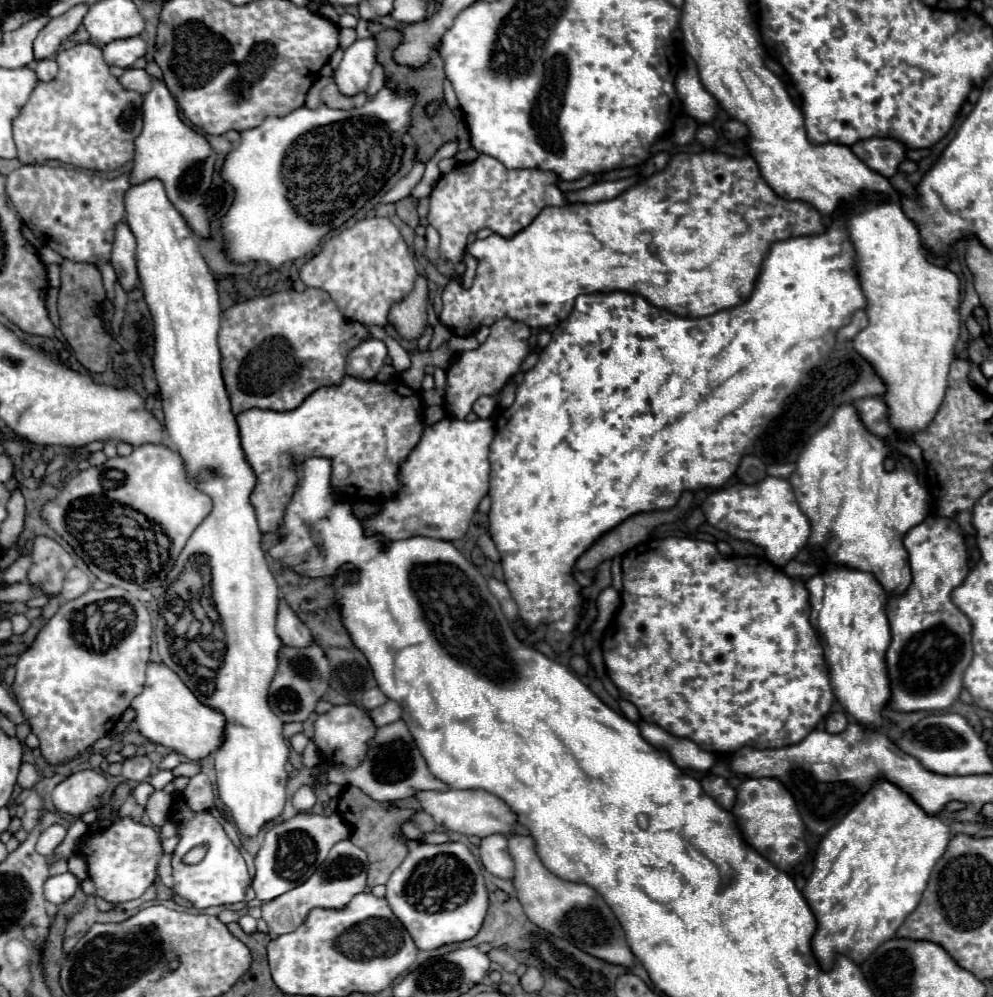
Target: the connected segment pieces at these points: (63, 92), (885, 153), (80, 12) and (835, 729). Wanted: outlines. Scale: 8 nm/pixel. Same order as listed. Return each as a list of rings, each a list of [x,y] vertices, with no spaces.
[[[83,42],[57,54],[59,74],[51,82],[39,82],[21,114],[13,120],[13,138],[17,144],[19,160],[23,164],[43,164],[43,160],[59,160],[87,170],[119,170],[123,164],[133,160],[133,142],[143,128],[143,94],[131,92],[111,76],[109,66],[103,60],[101,48]]]
[[[869,138],[851,146],[851,152],[863,164],[867,164],[873,172],[883,176],[893,176],[897,172],[899,162],[905,158],[905,148],[901,142],[891,138]]]
[[[77,4],[71,10],[67,10],[63,16],[51,18],[49,24],[35,38],[35,44],[33,44],[35,60],[55,56],[59,46],[79,28],[79,24],[83,22],[83,16],[87,14],[87,10],[89,10],[87,4]]]
[[[833,712],[833,714],[829,714],[827,720],[825,720],[825,730],[831,732],[831,734],[843,732],[845,726],[847,726],[847,716],[845,716],[843,712]]]

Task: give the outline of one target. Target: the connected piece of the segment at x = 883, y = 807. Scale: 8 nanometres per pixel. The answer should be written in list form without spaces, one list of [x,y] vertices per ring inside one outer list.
[[[877,782],[863,796],[863,800],[823,836],[814,859],[813,874],[803,888],[803,896],[817,918],[811,950],[819,960],[819,966],[829,970],[835,962],[835,954],[847,956],[859,964],[867,960],[875,948],[891,940],[903,920],[917,908],[929,874],[939,856],[943,856],[949,840],[951,834],[945,820],[923,812],[905,792],[901,792],[891,782]]]

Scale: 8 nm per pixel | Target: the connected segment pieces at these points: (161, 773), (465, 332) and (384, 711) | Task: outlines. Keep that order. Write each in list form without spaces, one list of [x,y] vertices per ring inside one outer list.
[[[157,770],[157,772],[153,772],[153,776],[149,776],[149,782],[155,790],[163,790],[165,784],[171,782],[171,780],[173,780],[171,770]]]
[[[707,148],[707,152],[703,150],[699,154],[675,154],[665,170],[631,186],[613,200],[543,208],[527,228],[521,228],[511,238],[491,234],[467,244],[463,256],[477,260],[471,288],[463,288],[463,274],[455,270],[453,262],[439,258],[439,232],[433,226],[427,226],[427,248],[423,254],[437,272],[449,278],[441,294],[441,324],[445,324],[453,336],[473,336],[481,326],[491,326],[501,318],[519,320],[529,328],[549,328],[571,314],[579,294],[599,290],[633,292],[649,304],[683,318],[711,316],[749,298],[771,242],[819,234],[823,230],[825,222],[821,214],[807,202],[777,196],[759,174],[757,162],[751,156],[729,158],[727,154]]]
[[[387,700],[387,704],[371,710],[369,716],[371,716],[371,720],[373,720],[375,726],[391,724],[391,722],[395,722],[395,720],[401,718],[401,706],[397,702],[393,702],[393,700]]]

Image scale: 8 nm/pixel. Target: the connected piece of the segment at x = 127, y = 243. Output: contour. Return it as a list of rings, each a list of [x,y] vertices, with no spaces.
[[[125,222],[117,224],[111,264],[117,272],[117,278],[119,278],[121,286],[127,292],[131,292],[139,286],[137,264],[135,264],[135,236],[133,236],[133,232],[129,230],[129,226]]]

